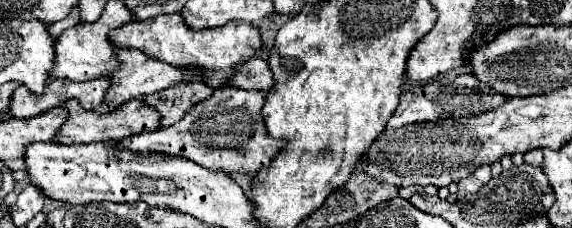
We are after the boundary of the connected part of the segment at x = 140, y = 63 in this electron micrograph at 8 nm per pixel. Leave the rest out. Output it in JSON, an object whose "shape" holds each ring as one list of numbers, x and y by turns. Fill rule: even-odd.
{"shape":[[117,49,117,55,121,57,123,65,121,65,121,69,117,69,117,73,111,73,113,85,109,87,103,105,95,109,97,113,115,111,117,107,121,107,123,103,127,103,127,101,131,101,131,99,143,99,145,95,159,93,161,89,167,89,167,87,173,87,173,85,201,81,201,73,197,73,197,69,193,69,193,67,175,67,175,65,169,65,169,63,165,63,165,61,159,61,159,59,155,59,155,57,145,55,145,53,139,51,139,49]]}

